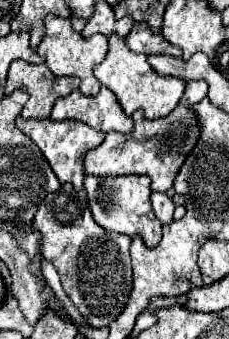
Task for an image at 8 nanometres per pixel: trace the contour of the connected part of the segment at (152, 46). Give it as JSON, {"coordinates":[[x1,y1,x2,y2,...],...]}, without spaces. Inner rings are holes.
{"coordinates":[[135,23,129,31,129,35,125,37,125,41,127,41,127,47,135,53,145,53,145,55,163,53,163,55,181,57,179,47,173,47,171,43,167,43,167,39,163,39,163,35,153,33,151,27,147,27,147,23]]}

